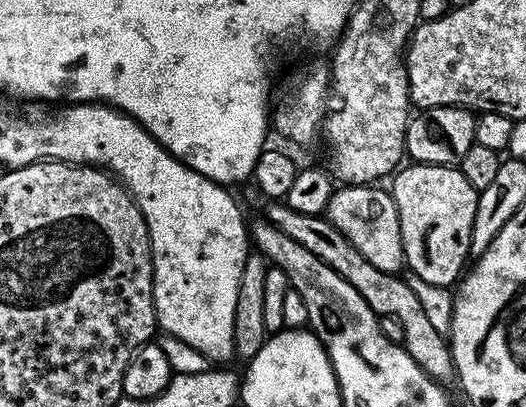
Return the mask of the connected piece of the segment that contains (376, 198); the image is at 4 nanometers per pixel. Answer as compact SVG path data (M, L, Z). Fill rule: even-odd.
M380 185L337 186L328 202L326 218L335 225L338 233L342 233L342 237L346 237L346 241L350 241L350 245L354 245L354 249L358 249L358 253L362 253L362 257L366 257L366 261L370 261L370 265L375 265L376 268L391 275L397 274L401 270L399 267L405 266L398 209L394 205L391 194L385 188L383 191Z

